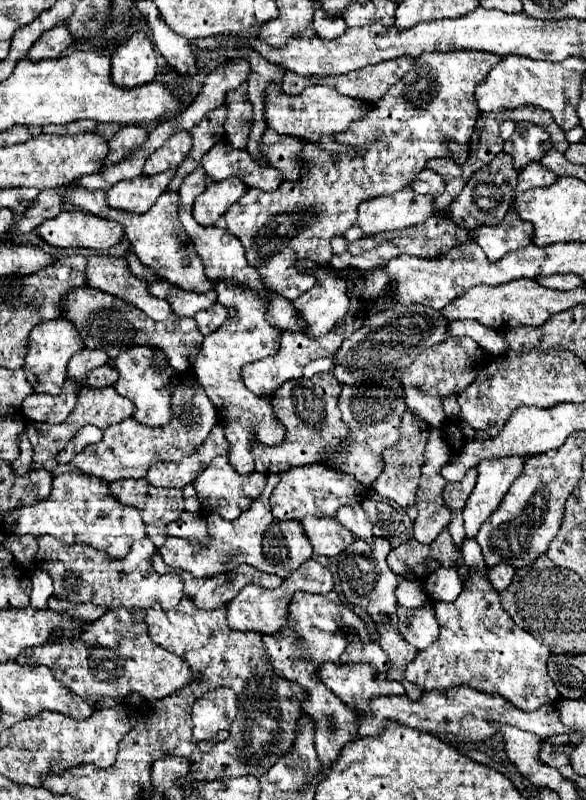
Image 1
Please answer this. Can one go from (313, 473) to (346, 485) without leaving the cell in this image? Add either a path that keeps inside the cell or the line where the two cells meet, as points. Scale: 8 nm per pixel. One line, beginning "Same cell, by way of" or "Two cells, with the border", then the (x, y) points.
Same cell, by way of (345, 486)

